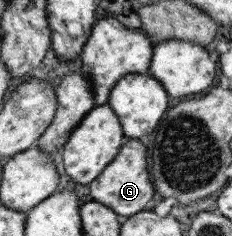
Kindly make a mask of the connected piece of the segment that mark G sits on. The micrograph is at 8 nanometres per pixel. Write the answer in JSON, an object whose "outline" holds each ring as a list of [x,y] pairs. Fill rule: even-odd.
{"outline":[[[125,139],[116,156],[91,183],[86,185],[91,200],[107,206],[121,219],[145,210],[145,206],[153,199],[152,194],[155,190],[146,171],[144,156],[146,156],[146,148],[138,139]]]}

